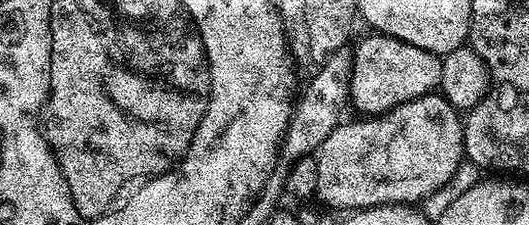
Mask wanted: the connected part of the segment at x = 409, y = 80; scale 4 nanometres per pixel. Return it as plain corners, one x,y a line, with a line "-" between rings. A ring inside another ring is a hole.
368,33
368,36
351,52
352,74
349,81
348,98
351,106
360,110
364,117
385,115
390,109
402,105
406,101
414,101
423,95
431,95
437,90
442,81
442,58
426,49
418,49
418,45
410,45
401,39
389,35

